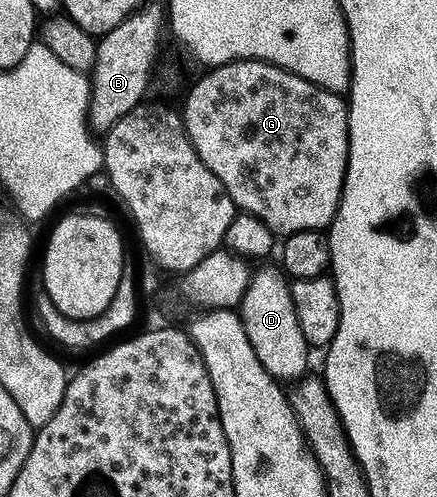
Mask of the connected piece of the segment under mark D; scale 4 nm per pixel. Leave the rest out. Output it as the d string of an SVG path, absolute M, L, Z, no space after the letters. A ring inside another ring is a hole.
M261 267L258 271L256 268L250 274L247 293L243 293L239 308L241 324L247 333L247 341L251 341L251 349L255 349L255 357L259 357L259 365L263 365L273 379L296 381L308 372L305 370L309 367L311 345L307 337L303 337L303 329L299 329L290 280L273 267Z

